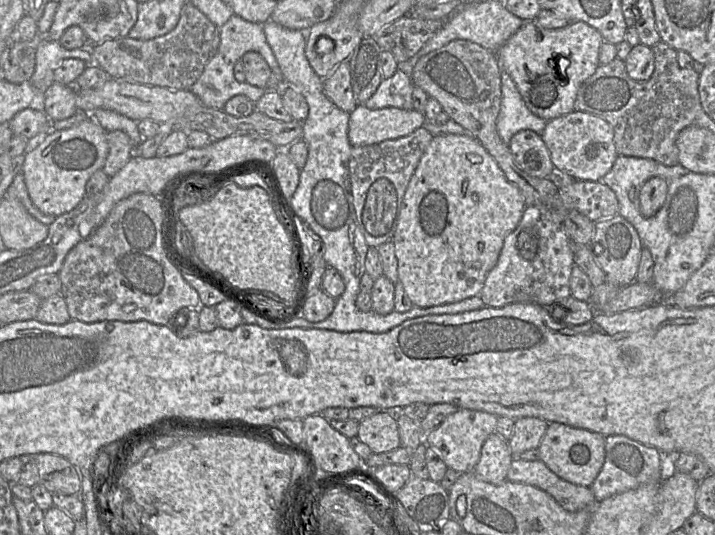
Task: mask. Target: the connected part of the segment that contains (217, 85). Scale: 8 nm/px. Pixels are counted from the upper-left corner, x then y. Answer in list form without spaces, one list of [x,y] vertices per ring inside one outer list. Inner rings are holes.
[[[233,14],[229,20],[218,29],[220,34],[219,47],[206,63],[201,76],[189,88],[189,90],[198,97],[202,105],[222,110],[230,98],[236,95],[244,95],[252,101],[255,106],[255,102],[257,102],[267,90],[281,90],[283,86],[282,73],[275,55],[267,43],[263,31],[263,24],[253,23]],[[248,51],[259,53],[271,69],[272,75],[266,88],[253,86],[247,82],[238,82],[234,77],[233,68],[235,63]]]

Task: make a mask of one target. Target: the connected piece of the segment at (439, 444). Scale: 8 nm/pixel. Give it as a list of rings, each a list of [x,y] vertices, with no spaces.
[[[459,409],[450,414],[434,430],[424,436],[423,442],[441,454],[447,468],[458,473],[473,472],[486,439],[496,431],[498,416],[484,411]]]

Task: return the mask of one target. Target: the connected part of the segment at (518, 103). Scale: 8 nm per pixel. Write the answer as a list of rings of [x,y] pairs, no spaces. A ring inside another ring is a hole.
[[[501,68],[501,104],[496,127],[501,140],[509,145],[511,138],[522,130],[531,130],[541,136],[547,121],[534,115],[525,105],[515,83],[509,74]]]

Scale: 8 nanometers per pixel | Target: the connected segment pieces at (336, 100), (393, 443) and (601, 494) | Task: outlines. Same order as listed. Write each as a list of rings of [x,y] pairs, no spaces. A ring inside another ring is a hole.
[[[348,61],[341,62],[323,79],[323,88],[326,96],[341,110],[350,114],[356,108]]]
[[[380,411],[359,423],[357,437],[373,453],[384,453],[400,447],[400,436],[395,412]]]
[[[623,435],[605,437],[603,466],[590,486],[596,502],[635,489],[649,482],[662,481],[662,453],[656,448],[641,444]]]

